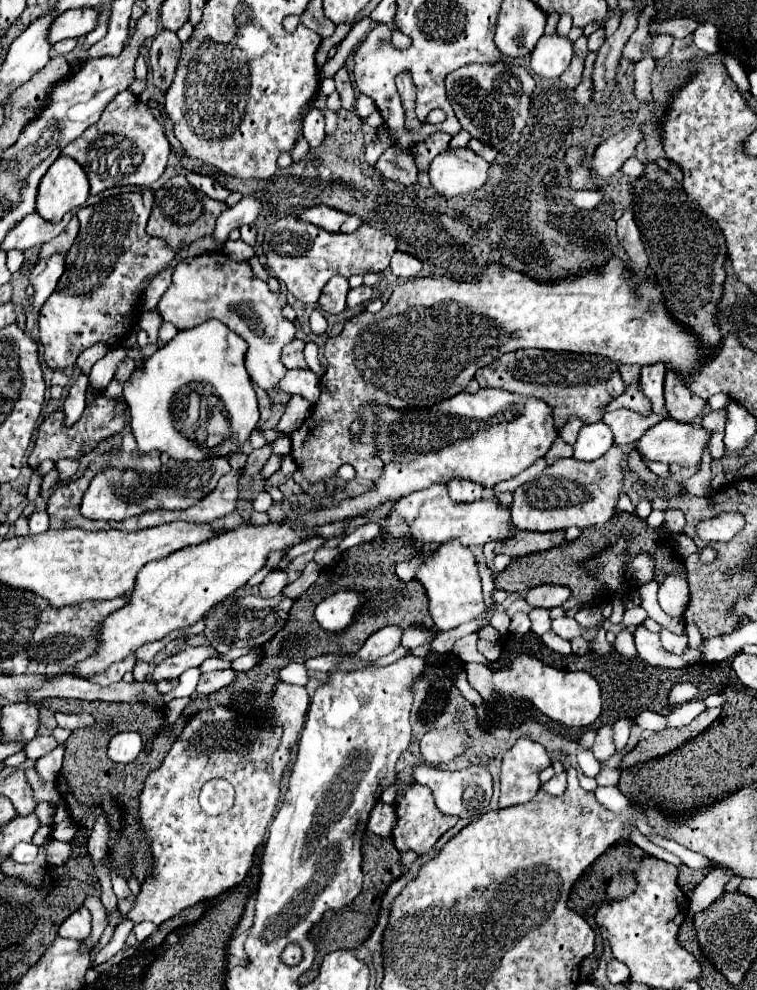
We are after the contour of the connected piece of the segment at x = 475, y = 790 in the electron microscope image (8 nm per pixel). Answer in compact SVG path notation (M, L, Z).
M419 763L419 765L413 767L411 781L427 785L433 791L435 805L437 805L437 809L441 813L457 815L461 819L477 819L481 813L487 811L487 805L489 805L489 801L493 797L491 773L483 765L473 765L469 769L451 773L451 771L443 771L443 769L435 769L435 767L429 767L425 763Z

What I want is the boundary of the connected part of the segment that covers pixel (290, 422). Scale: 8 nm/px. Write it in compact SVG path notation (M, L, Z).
M293 395L287 403L287 409L285 409L283 417L279 419L279 425L277 425L279 433L281 435L287 435L287 433L291 435L303 423L303 419L309 415L309 409L311 409L311 403L307 399L303 399L299 395Z

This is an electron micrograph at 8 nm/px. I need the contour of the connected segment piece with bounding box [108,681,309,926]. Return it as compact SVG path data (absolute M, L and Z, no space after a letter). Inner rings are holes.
M279 681L273 687L273 695L261 705L259 715L243 715L231 707L219 705L215 709L199 711L195 717L191 715L187 719L183 733L173 743L163 765L147 777L143 793L139 797L139 815L145 823L147 835L153 839L151 871L145 877L131 911L124 916L109 915L109 923L116 926L127 919L133 919L133 923L151 921L155 925L161 925L163 921L179 915L183 909L211 899L245 879L247 871L253 865L255 851L263 845L267 827L273 821L281 791L281 779L291 761L291 753L297 747L297 737L301 733L307 707L309 693L305 687ZM213 777L223 777L235 789L235 805L217 817L205 815L197 801L203 783Z

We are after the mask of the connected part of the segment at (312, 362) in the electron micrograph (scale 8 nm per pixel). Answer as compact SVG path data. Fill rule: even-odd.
M313 341L305 343L305 361L309 365L309 369L313 369L317 375L321 375L321 365L319 365L319 357L317 357L317 345Z

